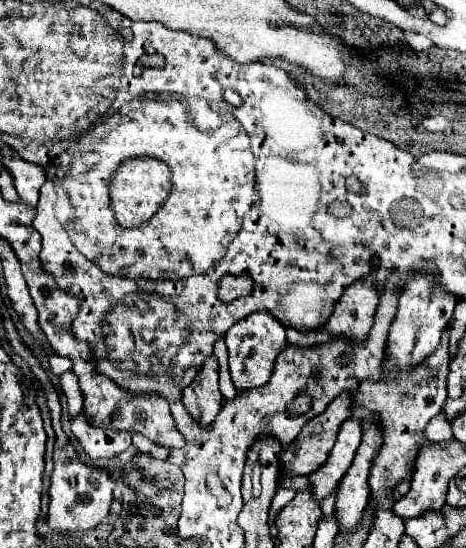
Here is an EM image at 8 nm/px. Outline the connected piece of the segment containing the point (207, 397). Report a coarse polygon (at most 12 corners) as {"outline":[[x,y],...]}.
{"outline":[[204,360],[182,402],[202,426],[222,404],[218,360]]}

